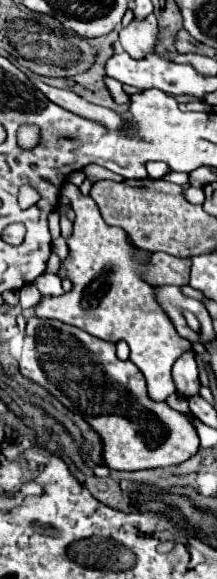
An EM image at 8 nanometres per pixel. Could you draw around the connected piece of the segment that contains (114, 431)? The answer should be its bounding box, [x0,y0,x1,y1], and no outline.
[19,317,199,469]

